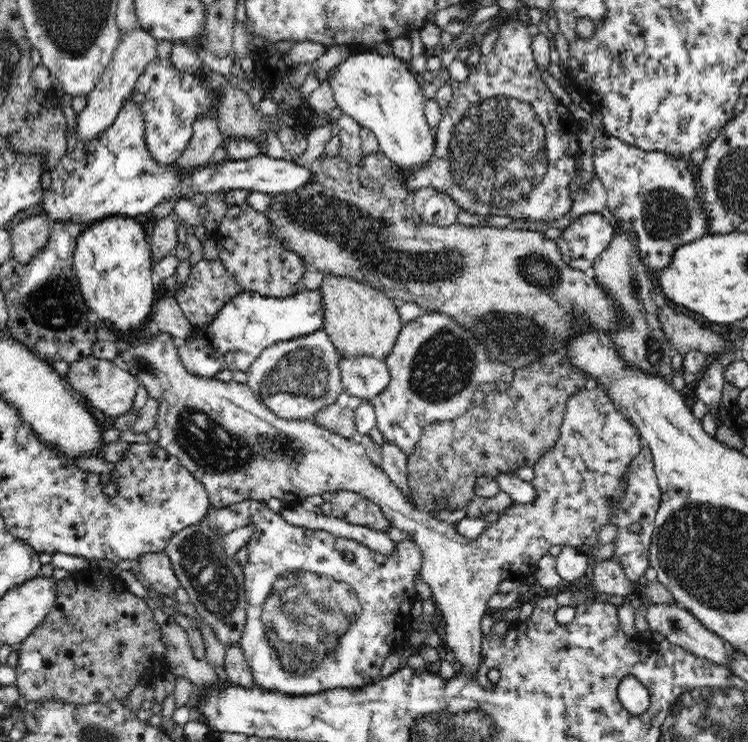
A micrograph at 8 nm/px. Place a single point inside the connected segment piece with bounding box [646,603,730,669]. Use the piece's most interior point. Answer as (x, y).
(681, 628)

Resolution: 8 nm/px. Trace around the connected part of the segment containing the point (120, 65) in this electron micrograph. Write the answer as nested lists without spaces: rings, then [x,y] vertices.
[[[141,25],[132,32],[121,34],[118,48],[114,50],[112,60],[106,66],[100,80],[94,90],[87,94],[86,107],[77,114],[76,136],[79,142],[98,138],[114,121],[123,105],[123,101],[129,98],[132,88],[136,84],[138,76],[144,72],[146,64],[156,58],[156,40],[149,32],[142,30]]]

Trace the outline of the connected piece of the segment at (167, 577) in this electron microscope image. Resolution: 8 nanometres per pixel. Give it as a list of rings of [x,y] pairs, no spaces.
[[[148,552],[138,558],[137,565],[143,574],[143,580],[170,598],[181,591],[181,584],[175,575],[169,556],[163,552]]]

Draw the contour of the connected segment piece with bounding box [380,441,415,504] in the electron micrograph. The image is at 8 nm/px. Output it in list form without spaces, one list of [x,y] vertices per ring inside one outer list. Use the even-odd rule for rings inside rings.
[[[384,441],[380,447],[382,453],[381,470],[403,491],[407,501],[415,504],[412,501],[412,494],[409,493],[408,472],[405,470],[407,454],[399,446],[390,442]]]

